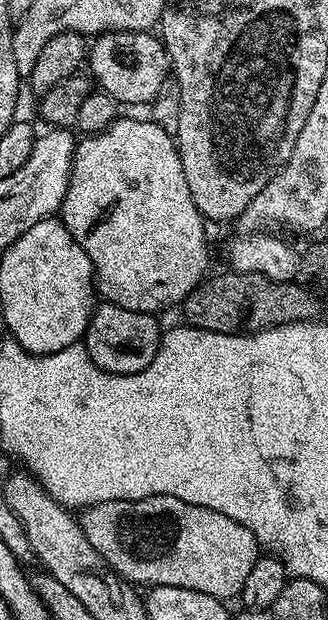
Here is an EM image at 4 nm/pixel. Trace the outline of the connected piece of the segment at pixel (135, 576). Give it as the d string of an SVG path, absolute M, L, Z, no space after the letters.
M154 495L137 501L103 501L87 506L81 513L84 514L79 514L78 520L90 547L102 555L105 565L137 586L173 585L202 591L211 597L236 599L241 596L243 584L262 553L262 546L256 542L255 535L242 523L230 519L230 515L170 495Z

